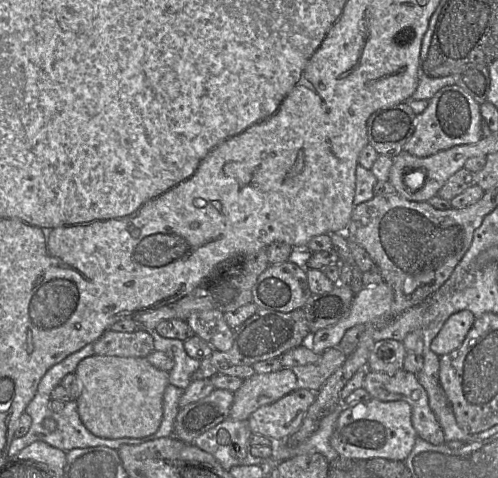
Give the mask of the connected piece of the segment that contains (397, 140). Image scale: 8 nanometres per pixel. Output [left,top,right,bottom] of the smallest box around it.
[367,102,415,157]

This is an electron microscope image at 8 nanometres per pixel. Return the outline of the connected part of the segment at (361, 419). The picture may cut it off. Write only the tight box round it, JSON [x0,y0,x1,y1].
[330,398,418,461]

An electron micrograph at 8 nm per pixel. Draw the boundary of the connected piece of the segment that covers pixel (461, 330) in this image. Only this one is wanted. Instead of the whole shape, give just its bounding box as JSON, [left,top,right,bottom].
[431,310,475,356]

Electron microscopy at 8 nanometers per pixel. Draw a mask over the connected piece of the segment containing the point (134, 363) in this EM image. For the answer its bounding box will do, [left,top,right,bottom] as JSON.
[75,355,169,438]

